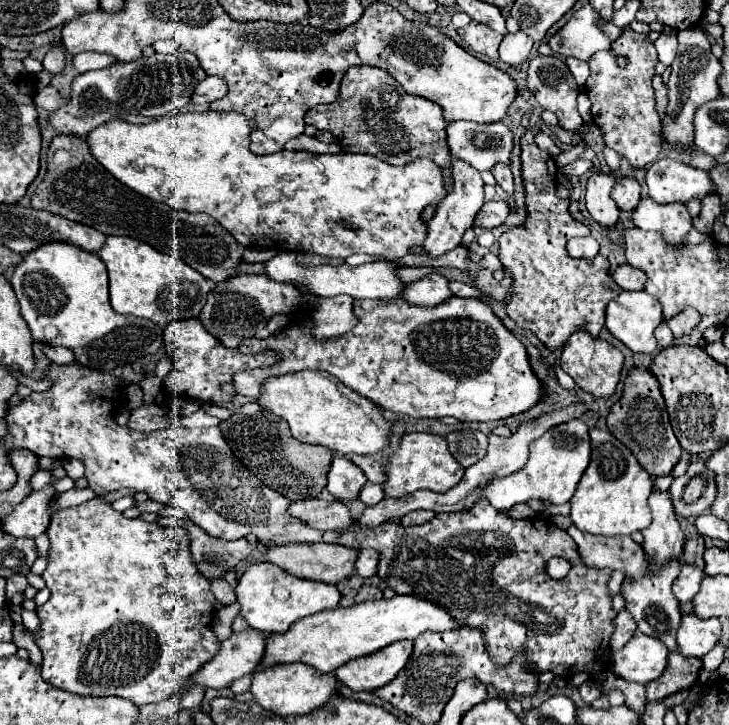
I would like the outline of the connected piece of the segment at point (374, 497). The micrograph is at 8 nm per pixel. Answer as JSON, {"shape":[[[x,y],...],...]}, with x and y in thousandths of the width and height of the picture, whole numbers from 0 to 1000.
{"shape":[[[502,665],[502,668],[497,670],[491,687],[494,687],[499,695],[513,698],[513,695],[519,695],[519,690],[527,687],[527,676],[524,676],[524,670],[519,670],[519,668],[508,668],[508,665]]]}

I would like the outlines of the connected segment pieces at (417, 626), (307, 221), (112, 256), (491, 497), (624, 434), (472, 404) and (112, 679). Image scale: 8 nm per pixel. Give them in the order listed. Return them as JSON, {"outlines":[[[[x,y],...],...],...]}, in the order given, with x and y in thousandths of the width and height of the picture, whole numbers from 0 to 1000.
{"outlines":[[[[540,822],[535,828],[510,828],[486,833],[480,839],[458,839],[453,844],[436,844],[431,850],[420,850],[412,858],[403,858],[392,874],[368,874],[365,897],[357,919],[368,921],[373,916],[390,913],[417,913],[436,927],[458,927],[469,916],[505,905],[543,883],[568,883],[573,874],[593,869],[609,872],[623,869],[628,858],[612,841],[604,841],[593,830],[579,830],[573,822]]],[[[280,152],[280,154],[255,154],[255,157],[236,157],[230,160],[230,166],[214,166],[206,171],[178,171],[173,166],[154,166],[145,168],[134,177],[129,177],[121,188],[118,196],[123,199],[123,210],[126,215],[167,254],[178,257],[184,265],[211,276],[211,279],[225,279],[239,290],[258,290],[258,292],[283,292],[288,298],[294,298],[321,328],[326,328],[326,334],[332,334],[335,339],[354,339],[354,342],[381,342],[381,345],[401,345],[401,348],[431,348],[439,353],[450,353],[450,356],[475,356],[480,350],[497,348],[497,350],[508,350],[508,353],[524,353],[529,359],[540,359],[540,356],[551,356],[557,353],[568,339],[576,339],[579,331],[584,328],[584,309],[576,303],[576,292],[587,284],[587,281],[604,281],[612,273],[612,259],[609,259],[609,243],[606,234],[598,223],[593,221],[582,221],[582,218],[571,218],[568,223],[560,223],[557,229],[538,229],[529,226],[508,212],[425,212],[425,210],[395,210],[395,207],[384,207],[376,212],[362,212],[354,215],[348,210],[343,210],[340,196],[343,196],[343,182],[346,182],[346,168],[337,166],[332,157],[321,157],[321,154],[291,154],[291,152]]],[[[148,326],[134,353],[148,370],[151,417],[162,433],[203,439],[219,452],[228,452],[239,441],[269,439],[283,419],[288,403],[285,386],[250,359],[222,350],[198,334],[176,326]]],[[[790,577],[749,593],[741,604],[727,610],[724,640],[691,662],[678,662],[664,673],[664,687],[683,703],[697,703],[711,692],[743,690],[754,695],[774,695],[787,684],[787,676],[809,637],[809,601],[801,579]]],[[[867,508],[859,527],[856,527],[856,546],[840,560],[834,571],[834,593],[864,618],[864,623],[875,632],[875,637],[894,654],[894,657],[911,657],[919,654],[925,640],[933,634],[936,615],[930,612],[914,557],[903,532],[903,524],[892,516],[889,508]]],[[[551,411],[521,417],[521,414],[486,414],[486,433],[491,439],[486,455],[450,469],[433,469],[422,455],[428,450],[425,439],[414,439],[412,447],[401,447],[376,463],[362,469],[337,466],[329,486],[354,488],[365,480],[384,486],[387,499],[370,508],[354,508],[340,513],[326,513],[321,519],[321,535],[332,546],[354,549],[359,543],[359,527],[370,519],[401,516],[412,510],[444,510],[466,521],[477,535],[513,552],[527,566],[554,571],[562,577],[609,577],[623,574],[631,582],[678,582],[705,571],[713,571],[733,560],[743,546],[743,530],[733,519],[719,474],[697,458],[675,425],[653,411],[626,411],[606,417],[606,422],[579,425],[568,422]]],[[[132,684],[110,698],[99,701],[77,701],[74,687],[66,692],[66,706],[69,706],[69,726],[63,731],[69,742],[69,761],[66,761],[66,781],[58,789],[58,797],[63,803],[63,811],[69,814],[69,828],[52,839],[52,850],[58,855],[58,869],[49,874],[49,888],[58,897],[60,913],[58,913],[58,935],[69,941],[71,946],[80,946],[85,952],[93,952],[99,957],[110,960],[167,960],[181,966],[187,974],[206,971],[206,968],[222,968],[233,963],[247,943],[258,938],[261,930],[266,930],[280,913],[285,913],[299,897],[302,897],[302,883],[296,880],[291,869],[294,858],[294,819],[288,817],[288,803],[272,792],[272,786],[263,778],[261,770],[261,742],[258,734],[250,728],[225,728],[217,723],[198,720],[195,714],[173,714],[165,706],[154,701],[143,687]]]]}

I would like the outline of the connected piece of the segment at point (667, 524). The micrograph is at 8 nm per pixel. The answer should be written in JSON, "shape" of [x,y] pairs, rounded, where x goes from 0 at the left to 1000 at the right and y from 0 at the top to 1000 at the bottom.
{"shape":[[[897,679],[892,684],[892,701],[897,717],[886,731],[881,731],[881,756],[889,764],[892,775],[900,775],[900,781],[905,781],[916,770],[936,764],[938,734],[930,712],[925,709],[919,679]]]}

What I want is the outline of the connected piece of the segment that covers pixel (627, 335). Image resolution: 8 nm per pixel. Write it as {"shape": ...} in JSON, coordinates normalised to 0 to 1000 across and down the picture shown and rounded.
{"shape":[[[883,400],[878,403],[853,403],[848,411],[842,411],[831,422],[831,444],[829,450],[834,458],[848,466],[856,477],[861,477],[867,486],[897,486],[900,483],[900,466],[897,466],[897,452],[908,444],[908,422],[905,417],[886,406]]]}

